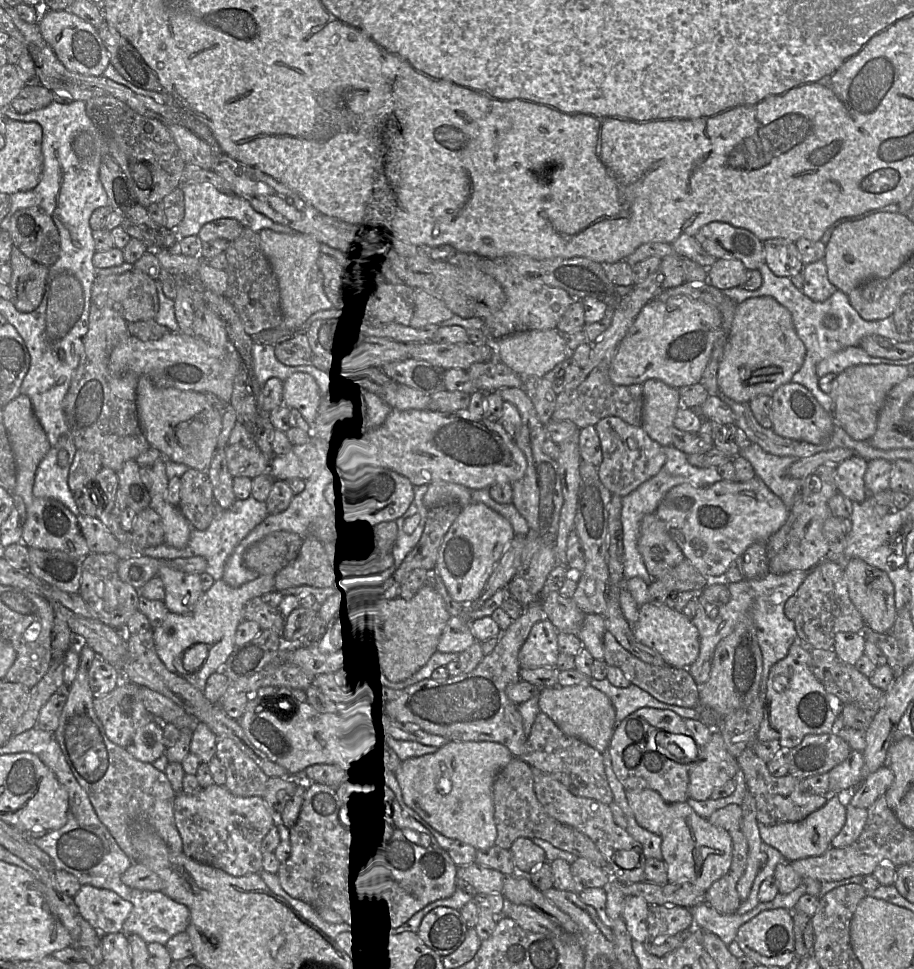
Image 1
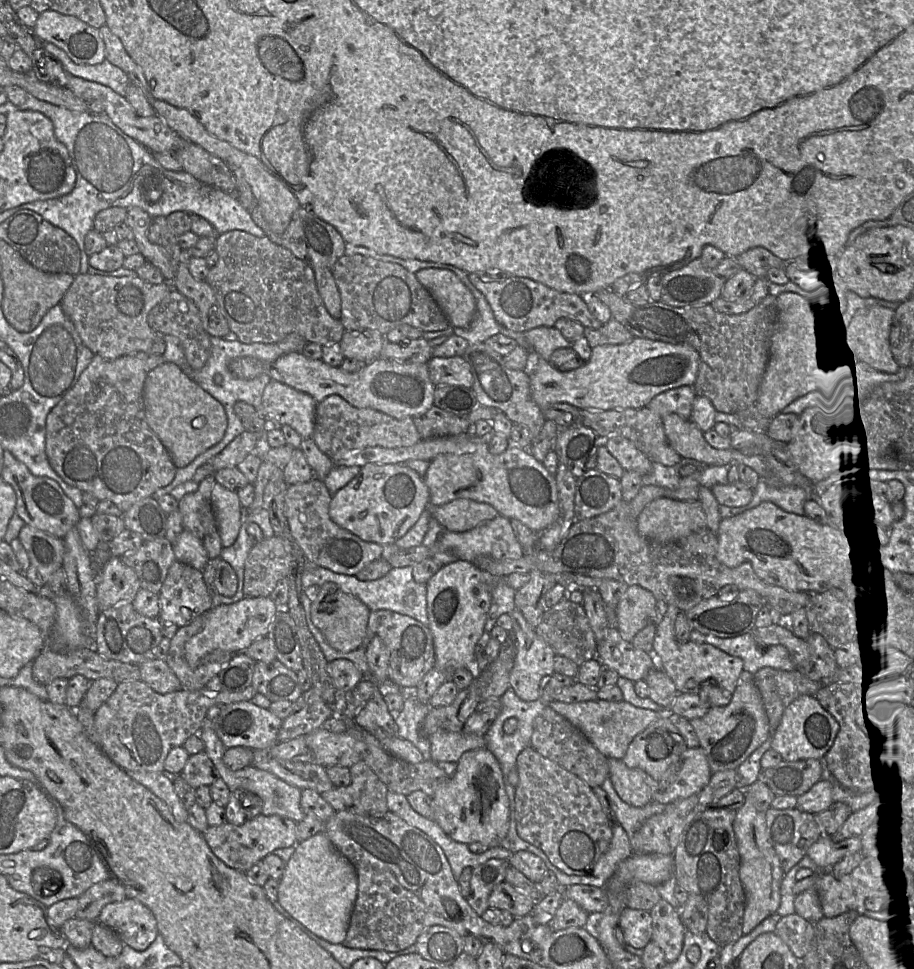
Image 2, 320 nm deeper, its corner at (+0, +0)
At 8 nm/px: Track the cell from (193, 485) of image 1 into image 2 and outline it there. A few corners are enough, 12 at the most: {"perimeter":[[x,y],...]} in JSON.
{"perimeter":[[207,476],[178,501],[184,529],[203,542],[209,560],[223,549]]}

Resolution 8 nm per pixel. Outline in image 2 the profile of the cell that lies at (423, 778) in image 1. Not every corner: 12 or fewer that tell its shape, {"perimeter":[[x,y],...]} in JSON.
{"perimeter":[[463,753],[431,797],[453,840],[500,846],[510,802],[496,757]]}

